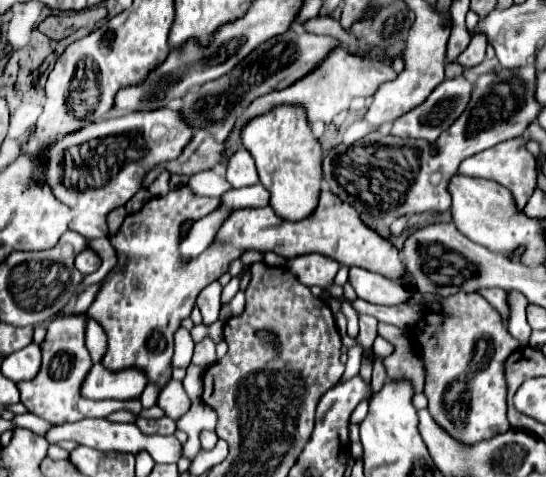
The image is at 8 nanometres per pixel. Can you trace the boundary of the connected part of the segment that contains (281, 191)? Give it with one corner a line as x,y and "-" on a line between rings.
278,106
272,112
250,120
242,130
242,144
256,160
260,184
270,192
270,206
288,222
300,222
312,216
320,200
322,150
306,122
304,110
296,106

